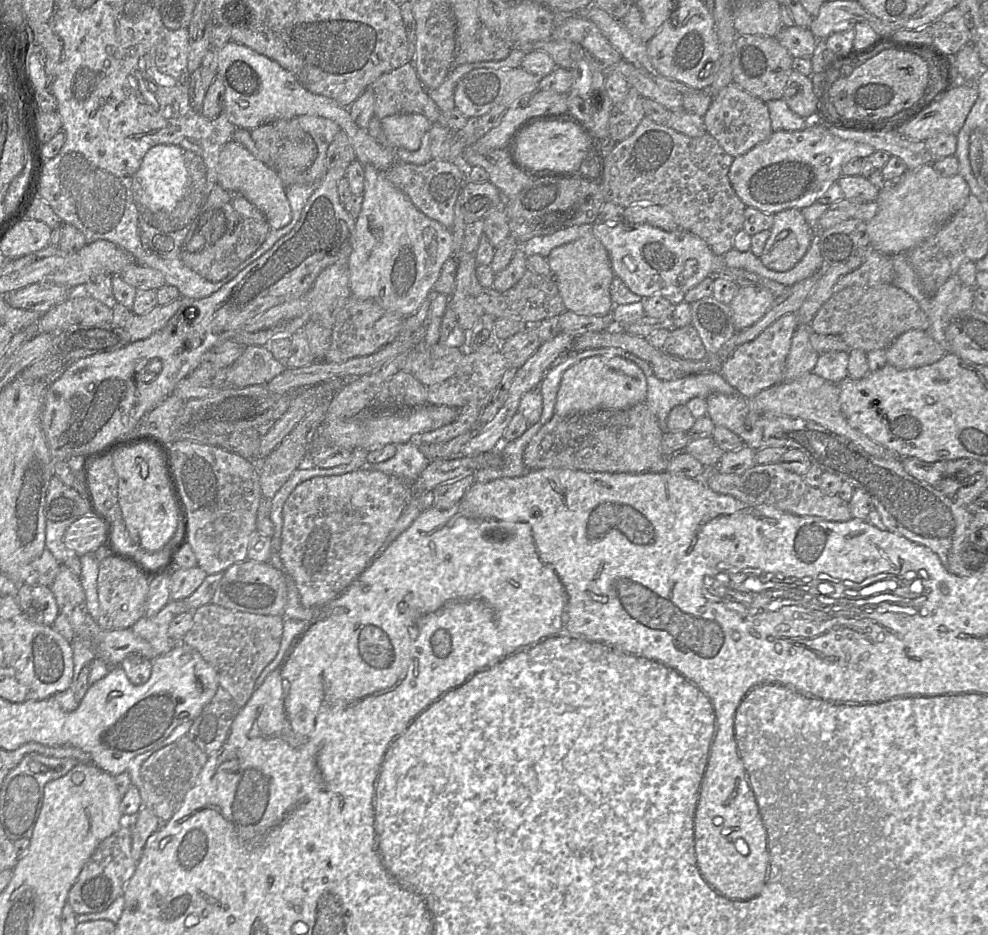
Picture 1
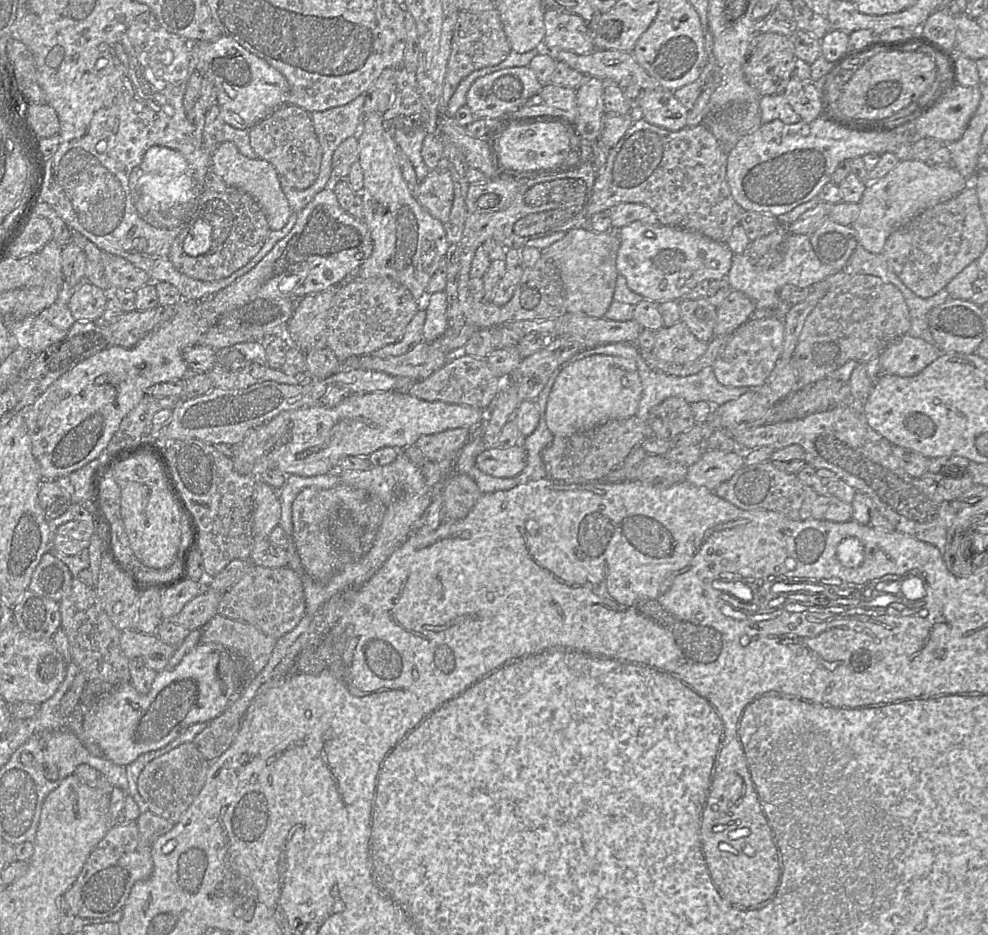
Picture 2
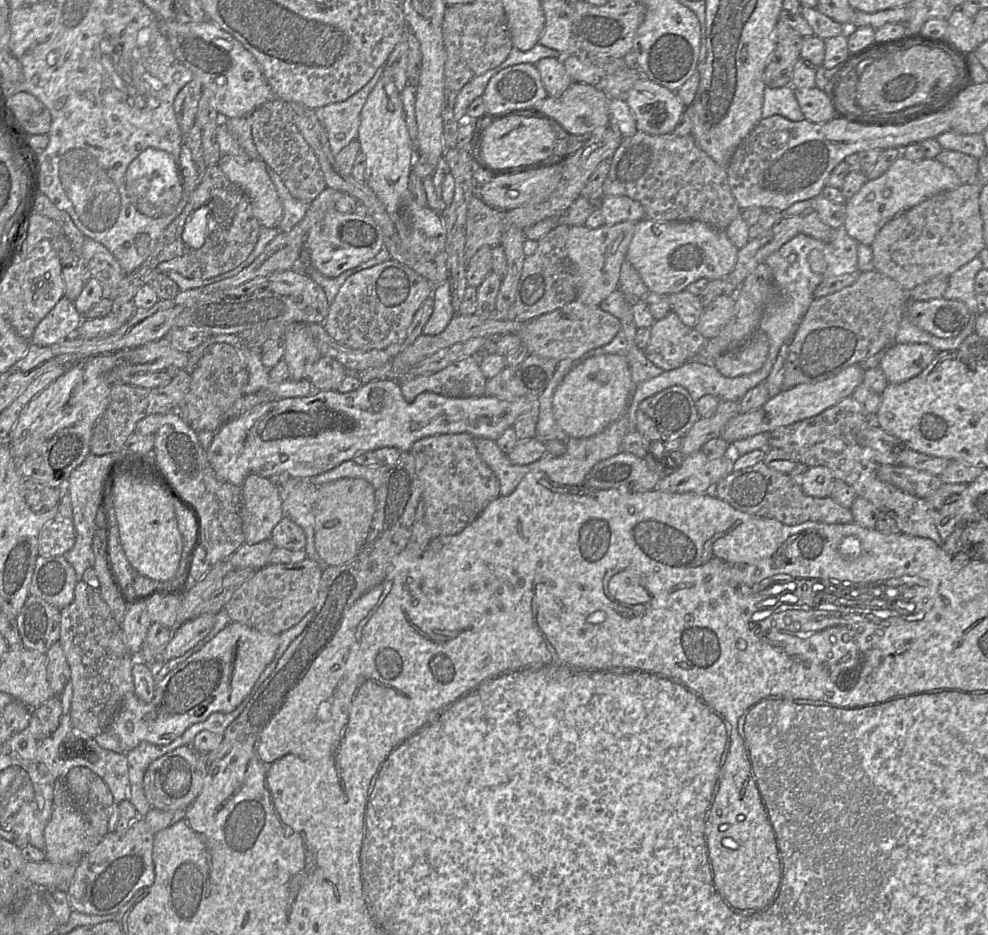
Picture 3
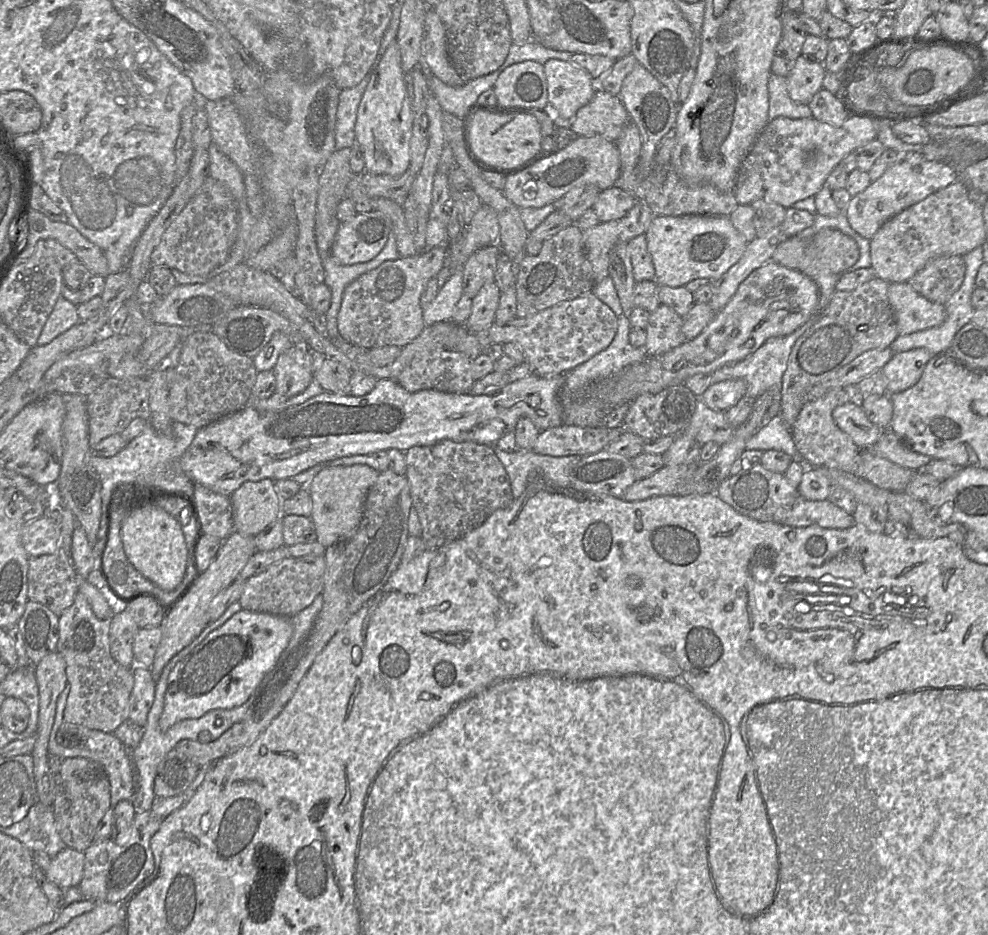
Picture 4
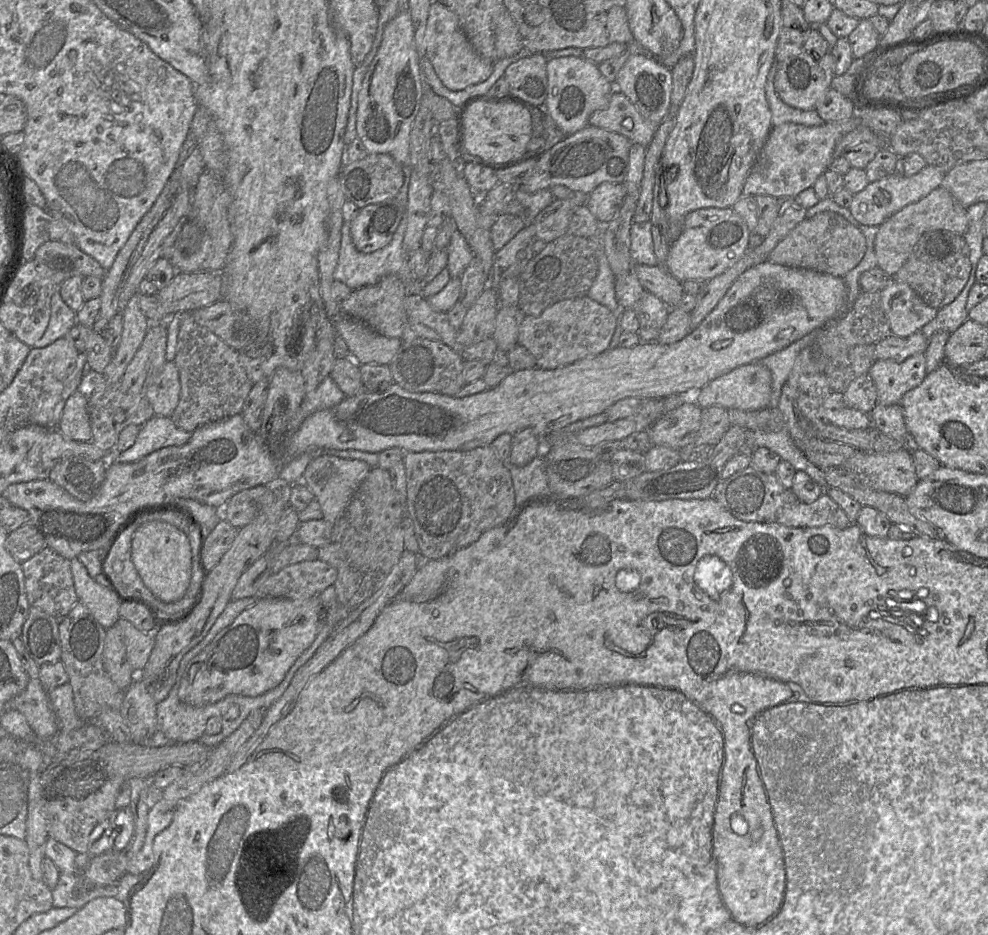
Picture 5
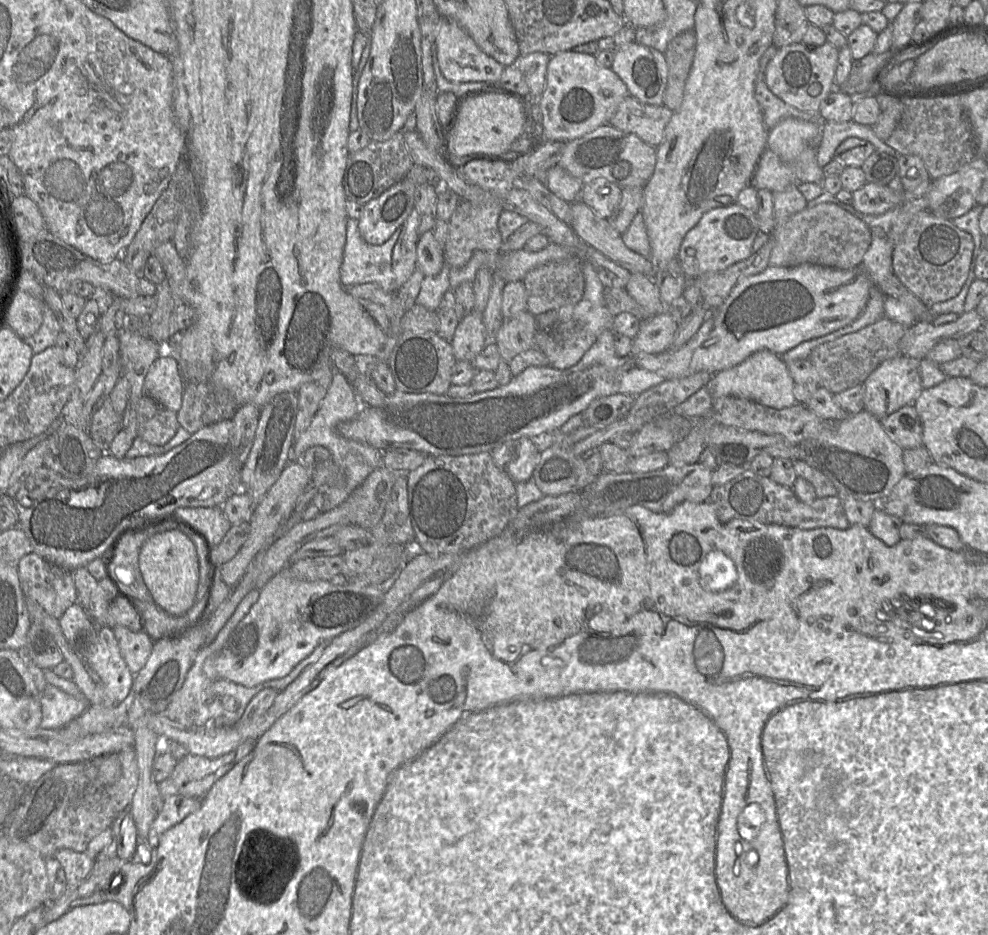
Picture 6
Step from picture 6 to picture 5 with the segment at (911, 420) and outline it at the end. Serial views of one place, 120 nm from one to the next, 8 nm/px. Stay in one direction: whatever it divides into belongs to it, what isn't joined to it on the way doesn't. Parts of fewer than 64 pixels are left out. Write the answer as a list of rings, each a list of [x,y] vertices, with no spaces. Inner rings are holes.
[[[877,403],[869,416],[877,431],[897,441],[909,441],[904,412],[900,404],[882,405]]]

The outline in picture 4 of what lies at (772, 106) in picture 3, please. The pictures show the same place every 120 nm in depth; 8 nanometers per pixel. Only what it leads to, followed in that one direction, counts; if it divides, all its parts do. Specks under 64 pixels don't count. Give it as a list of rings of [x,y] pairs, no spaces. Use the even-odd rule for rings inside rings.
[[[770,74],[768,80],[769,121],[783,116],[790,119],[811,118],[808,105],[793,101],[788,93],[786,77]]]

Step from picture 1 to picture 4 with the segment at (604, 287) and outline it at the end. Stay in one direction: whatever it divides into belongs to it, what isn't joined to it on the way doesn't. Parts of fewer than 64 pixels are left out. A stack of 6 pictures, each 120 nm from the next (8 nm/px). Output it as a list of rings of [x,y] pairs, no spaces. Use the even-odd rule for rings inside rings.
[[[636,200],[635,205],[622,218],[599,223],[582,231],[585,254],[592,266],[594,285],[609,275],[609,252],[618,242],[629,242],[645,233],[653,219],[646,202]]]

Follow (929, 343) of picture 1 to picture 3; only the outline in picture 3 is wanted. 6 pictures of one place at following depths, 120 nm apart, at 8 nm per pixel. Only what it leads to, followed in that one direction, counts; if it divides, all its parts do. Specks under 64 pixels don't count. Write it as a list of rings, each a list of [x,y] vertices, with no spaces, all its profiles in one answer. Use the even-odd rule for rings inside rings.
[[[895,343],[883,355],[880,367],[889,383],[901,383],[917,376],[937,355],[926,343]]]

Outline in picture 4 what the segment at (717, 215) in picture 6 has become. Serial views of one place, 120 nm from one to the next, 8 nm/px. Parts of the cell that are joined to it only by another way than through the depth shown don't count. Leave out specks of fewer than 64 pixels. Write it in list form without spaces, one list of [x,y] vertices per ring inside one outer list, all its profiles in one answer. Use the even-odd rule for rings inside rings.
[[[654,216],[644,234],[655,269],[654,281],[657,285],[670,287],[685,286],[688,282],[697,278],[705,278],[710,281],[719,279],[741,258],[748,244],[734,228],[729,217],[724,216]]]

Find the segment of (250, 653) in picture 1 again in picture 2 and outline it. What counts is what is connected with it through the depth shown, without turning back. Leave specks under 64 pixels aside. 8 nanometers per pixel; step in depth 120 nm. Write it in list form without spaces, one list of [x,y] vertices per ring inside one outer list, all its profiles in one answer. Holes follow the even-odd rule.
[[[217,613],[201,628],[200,643],[217,643],[246,664],[244,688],[265,667],[277,639],[263,633],[257,627],[232,620]]]

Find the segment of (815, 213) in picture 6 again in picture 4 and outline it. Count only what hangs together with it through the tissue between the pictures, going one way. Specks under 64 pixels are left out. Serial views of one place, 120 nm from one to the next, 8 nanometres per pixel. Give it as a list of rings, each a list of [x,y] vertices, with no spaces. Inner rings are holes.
[[[823,229],[807,239],[799,239],[796,235],[786,238],[775,249],[772,261],[801,272],[810,267],[812,260],[816,256],[825,269],[832,273],[844,273],[846,269],[858,261],[859,248],[853,238],[843,234],[839,230]]]

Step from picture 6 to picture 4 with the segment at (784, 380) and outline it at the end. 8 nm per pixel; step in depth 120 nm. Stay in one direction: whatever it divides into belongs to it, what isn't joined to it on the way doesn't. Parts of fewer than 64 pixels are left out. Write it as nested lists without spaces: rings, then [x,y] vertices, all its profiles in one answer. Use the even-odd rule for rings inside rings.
[[[743,379],[725,380],[710,385],[697,397],[712,410],[725,411],[746,396],[747,384]]]

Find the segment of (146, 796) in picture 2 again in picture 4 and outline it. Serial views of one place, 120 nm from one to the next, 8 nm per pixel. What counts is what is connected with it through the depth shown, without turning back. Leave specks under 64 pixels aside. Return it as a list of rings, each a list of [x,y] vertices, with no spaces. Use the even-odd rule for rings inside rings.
[[[172,749],[159,763],[153,790],[156,797],[173,797],[183,793],[194,781],[200,767]]]

